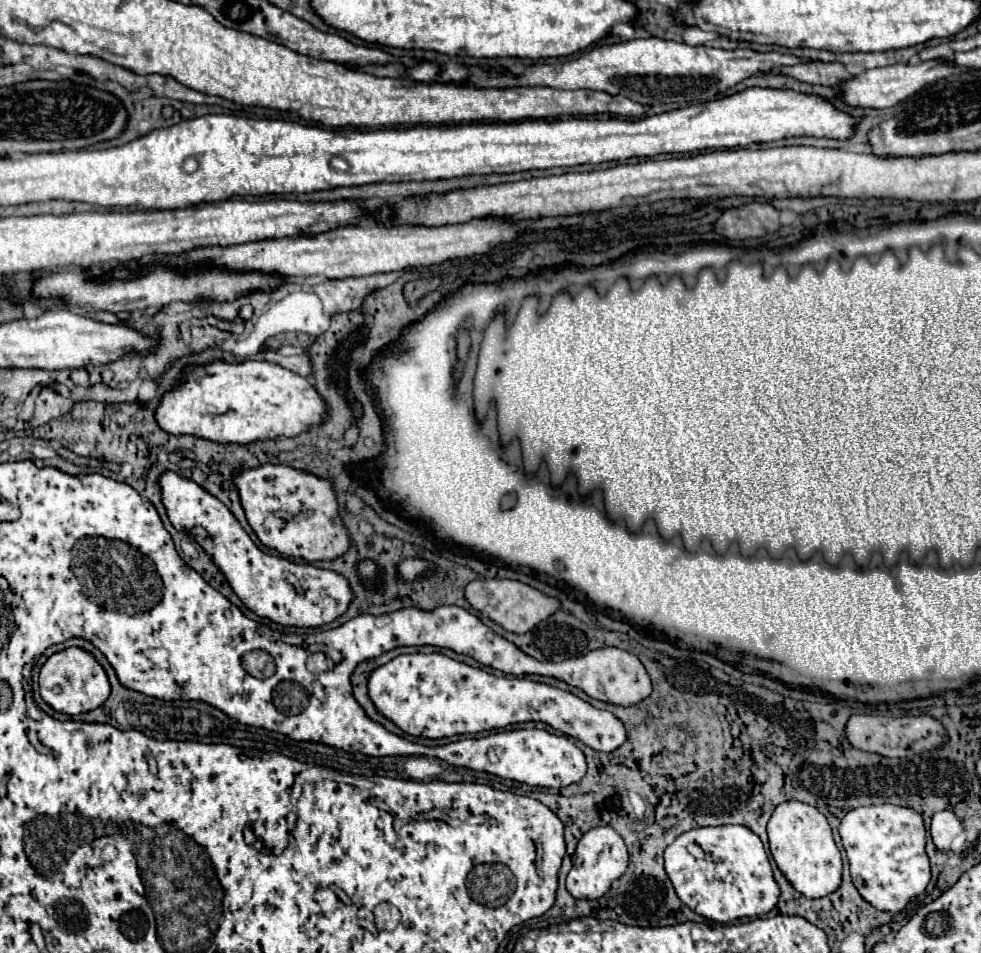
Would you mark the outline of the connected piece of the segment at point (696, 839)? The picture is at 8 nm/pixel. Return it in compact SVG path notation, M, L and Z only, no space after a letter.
M742 825L700 827L682 833L664 851L664 869L684 905L698 915L730 923L768 913L778 903L778 885L758 835Z

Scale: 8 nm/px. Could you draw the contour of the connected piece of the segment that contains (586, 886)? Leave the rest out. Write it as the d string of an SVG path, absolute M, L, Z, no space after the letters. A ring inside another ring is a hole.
M594 827L588 833L584 833L582 839L578 841L572 863L574 863L574 867L566 877L566 887L572 893L572 897L576 897L576 899L582 899L582 897L584 899L598 899L610 889L612 881L626 871L628 851L626 851L622 837L612 827ZM616 857L620 861L618 863L620 867L616 867ZM610 877L614 877L614 879L610 879Z

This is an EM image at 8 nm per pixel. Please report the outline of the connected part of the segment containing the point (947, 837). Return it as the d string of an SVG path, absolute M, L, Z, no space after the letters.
M938 811L932 817L932 825L930 825L930 833L934 839L934 845L938 847L938 851L946 853L950 851L950 841L962 833L962 823L958 821L958 817L950 811Z

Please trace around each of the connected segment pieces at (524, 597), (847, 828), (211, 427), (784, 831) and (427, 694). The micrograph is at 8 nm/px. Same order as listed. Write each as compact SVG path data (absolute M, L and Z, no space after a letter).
M476 579L466 587L466 599L474 609L486 613L492 621L512 633L526 633L534 629L538 621L548 619L560 609L560 601L556 597L548 597L526 583L510 579Z
M870 805L870 807L858 807L846 813L846 817L840 823L838 829L842 837L842 845L846 849L846 857L850 863L850 875L858 889L858 893L876 909L880 911L892 911L900 913L906 903L920 895L928 881L930 881L930 863L926 857L926 829L924 819L920 813L916 813L910 807L898 807L898 805Z
M216 361L206 367L190 367L186 369L186 383L166 393L156 411L158 425L168 433L174 435L186 433L214 443L230 443L230 445L246 445L278 437L298 437L302 433L308 433L312 427L320 425L326 417L328 405L306 377L300 377L298 373L292 373L280 365L266 361L246 361L236 365Z
M800 801L780 803L768 821L770 853L782 871L784 879L808 898L820 898L834 893L842 881L842 859L832 839L832 829L826 817L812 805Z
M442 653L398 655L370 673L368 695L386 719L414 737L442 739L482 733L510 723L542 721L602 753L612 753L628 739L628 731L618 717L592 707L570 691L528 679L496 677Z

